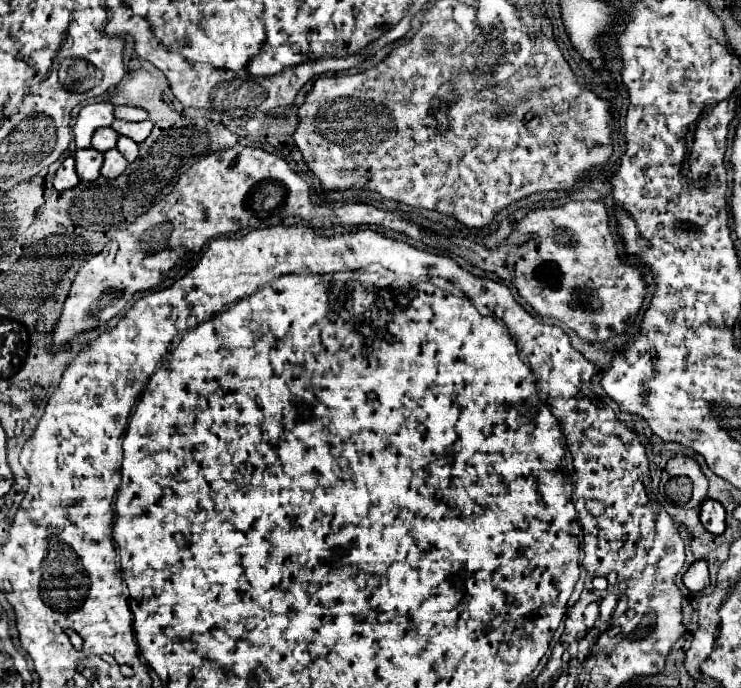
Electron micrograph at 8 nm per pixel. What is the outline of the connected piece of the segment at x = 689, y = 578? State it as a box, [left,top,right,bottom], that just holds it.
[683,559,711,593]

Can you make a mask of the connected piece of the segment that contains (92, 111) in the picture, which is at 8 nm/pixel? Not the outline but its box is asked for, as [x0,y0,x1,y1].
[73,103,113,149]

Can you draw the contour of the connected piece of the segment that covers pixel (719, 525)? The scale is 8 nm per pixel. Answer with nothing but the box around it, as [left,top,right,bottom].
[701,499,725,535]

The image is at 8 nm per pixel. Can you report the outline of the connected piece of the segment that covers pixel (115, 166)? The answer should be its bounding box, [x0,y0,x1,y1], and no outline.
[101,149,127,179]

